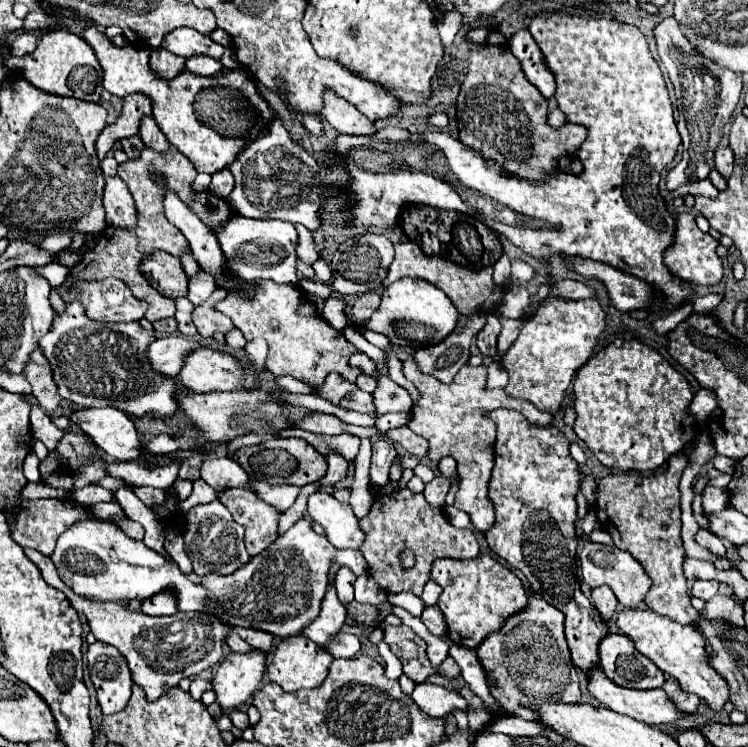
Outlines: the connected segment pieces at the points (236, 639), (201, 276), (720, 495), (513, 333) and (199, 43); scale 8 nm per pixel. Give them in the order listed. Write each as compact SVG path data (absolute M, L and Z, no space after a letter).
M229 631L225 635L225 645L229 645L233 651L241 651L241 653L247 653L251 647L237 635L237 631Z
M199 265L199 273L195 277L189 277L189 293L187 299L195 305L201 305L201 301L205 301L205 297L209 297L217 287L219 287L219 279L215 279L211 273L207 273L201 265Z
M713 485L705 487L705 491L703 491L703 509L721 511L727 505L729 505L729 493L727 493L727 489L713 487Z
M497 313L497 319L501 323L501 333L499 333L499 343L497 343L497 349L499 349L499 355L503 355L511 343L517 339L519 331L521 331L521 325L525 319L503 319L501 313Z
M175 29L173 33L165 35L163 49L179 55L179 57L193 57L193 55L209 55L213 59L221 59L225 47L211 41L207 35L197 33L195 29Z

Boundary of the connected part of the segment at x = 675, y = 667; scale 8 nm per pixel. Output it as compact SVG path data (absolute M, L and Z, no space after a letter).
M637 607L637 609L621 609L615 619L619 631L627 635L639 653L649 657L663 673L675 677L679 687L687 693L695 693L713 711L721 711L723 703L729 699L729 687L725 687L725 679L707 663L705 641L697 629L691 625L679 625L665 615L653 613L651 609Z

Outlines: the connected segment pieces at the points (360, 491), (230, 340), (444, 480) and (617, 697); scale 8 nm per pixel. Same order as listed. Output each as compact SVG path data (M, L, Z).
M371 439L361 441L359 455L355 457L355 463L359 463L359 471L355 471L353 487L351 487L351 496L349 505L355 513L355 517L365 517L371 509L373 495L369 495L367 485L369 485L369 459L371 459Z
M233 327L233 329L231 329L231 333L227 331L225 341L227 341L227 345L229 345L229 347L235 347L235 349L239 349L239 351L245 347L245 337L243 337L243 333L241 333L237 327Z
M437 475L431 483L425 485L425 499L431 503L431 505L437 505L437 507L443 507L445 505L445 495L447 491L451 489L451 485L455 483L455 479L449 479L449 477L443 477L443 475Z
M593 669L587 677L589 677L589 691L593 693L593 697L595 697L601 705L605 705L605 707L609 707L609 709L613 709L613 711L617 711L617 713L621 713L621 715L633 717L633 719L637 719L637 721L641 721L641 723L647 723L647 725L675 723L675 721L679 721L679 719L685 717L685 713L681 713L681 711L677 709L677 705L675 705L673 701L669 701L669 695L667 695L663 689L651 689L651 691L625 689L625 687L615 685L611 679L607 679L601 669Z

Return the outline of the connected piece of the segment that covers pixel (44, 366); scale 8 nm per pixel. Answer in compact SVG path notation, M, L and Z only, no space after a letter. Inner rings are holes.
M35 349L29 355L29 361L25 363L23 375L31 383L33 397L37 399L39 407L43 407L47 413L53 413L57 409L57 405L61 403L61 397L57 393L57 385L53 383L51 367L39 349Z

